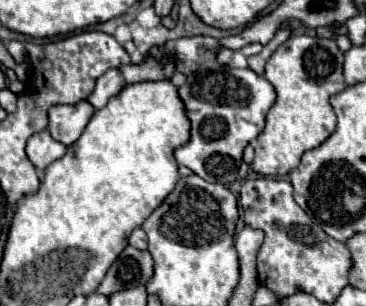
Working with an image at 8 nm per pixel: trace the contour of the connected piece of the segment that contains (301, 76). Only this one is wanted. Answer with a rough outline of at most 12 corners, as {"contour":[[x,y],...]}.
{"contour":[[291,36],[269,58],[277,100],[251,168],[281,178],[337,126],[347,88],[329,38]]}

